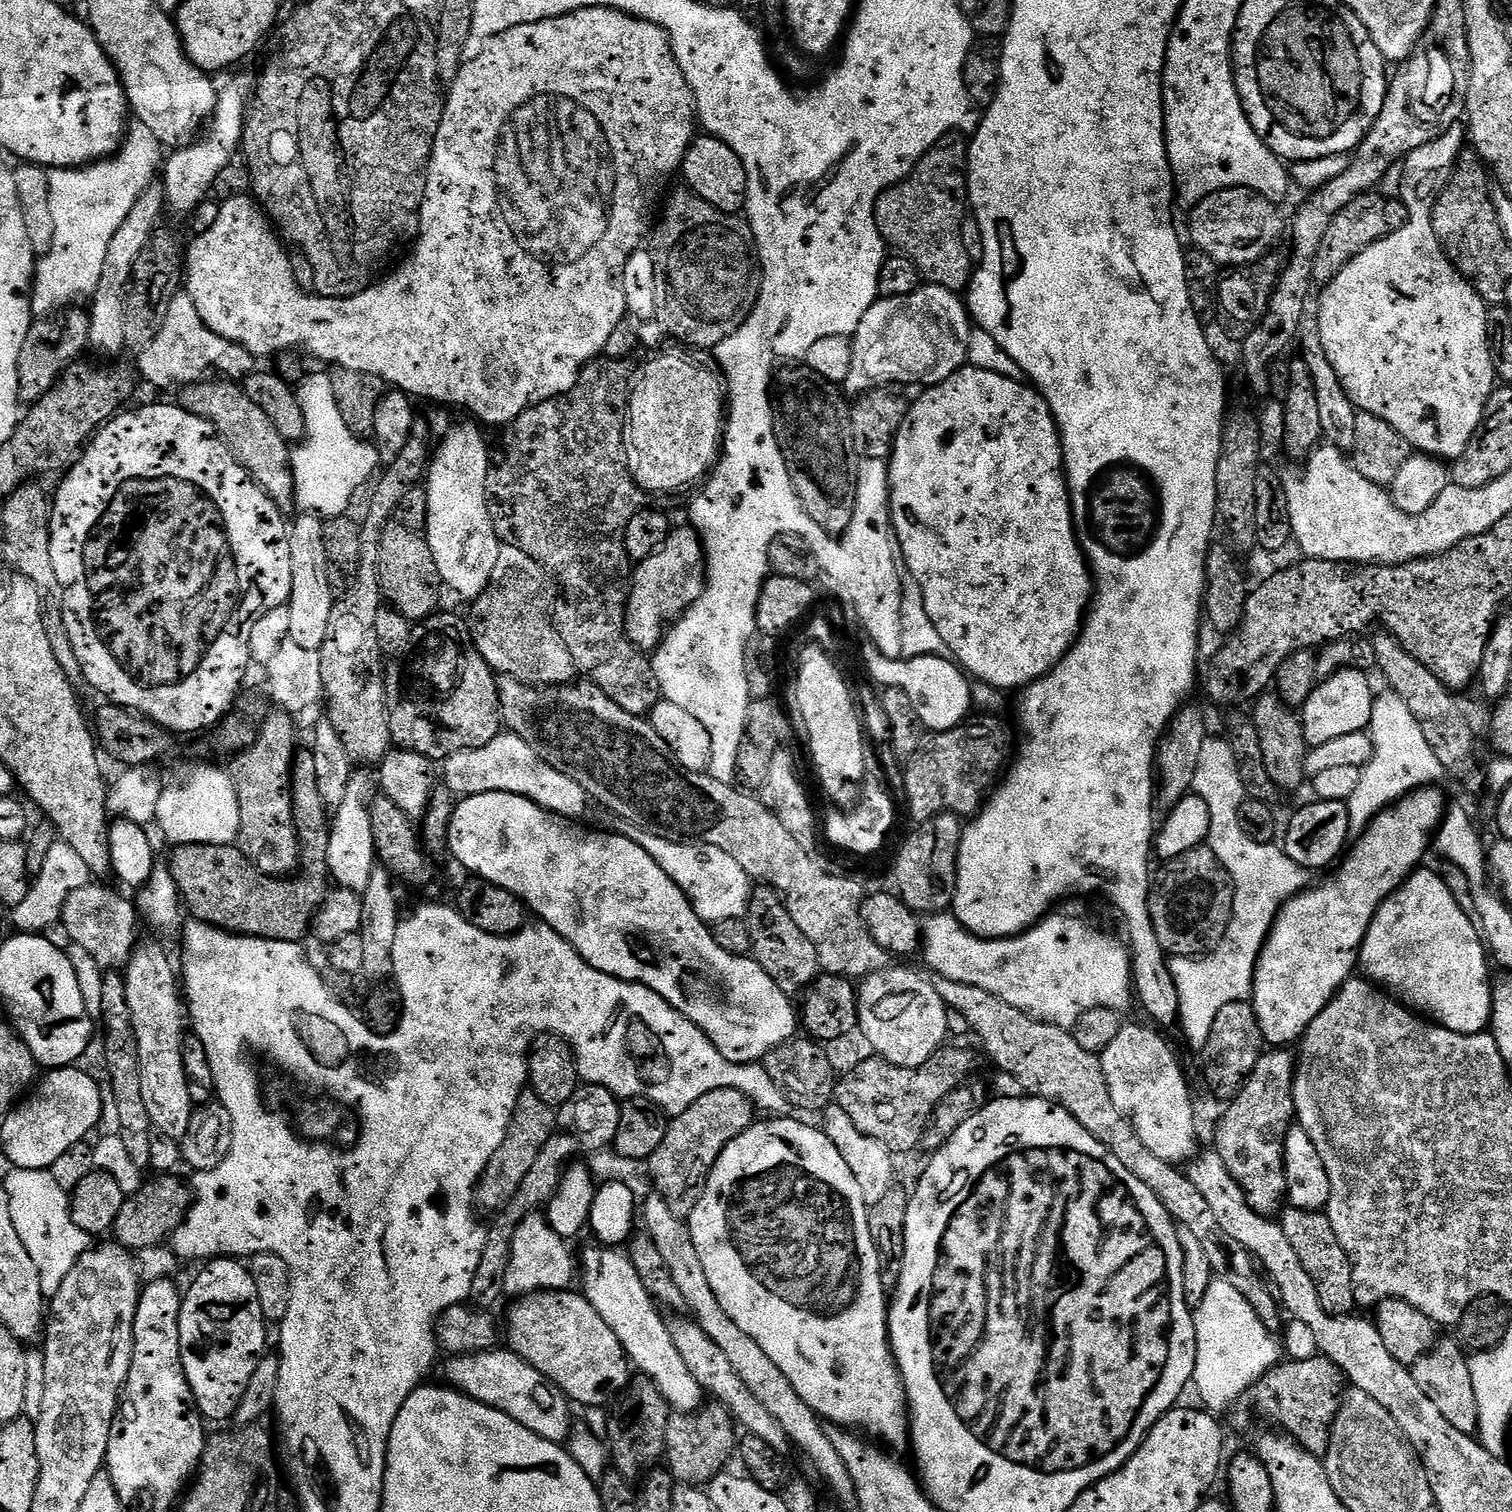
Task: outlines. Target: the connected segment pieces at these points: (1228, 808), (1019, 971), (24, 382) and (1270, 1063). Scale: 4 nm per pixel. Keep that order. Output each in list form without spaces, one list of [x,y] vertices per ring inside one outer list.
[[[1210,738],[1202,742],[1192,792],[1200,796],[1210,809],[1206,844],[1224,863],[1232,880],[1232,917],[1220,943],[1199,958],[1174,956],[1167,961],[1180,999],[1179,1027],[1184,1027],[1184,1036],[1190,1047],[1203,1050],[1206,1038],[1210,1038],[1210,1026],[1214,1026],[1214,1018],[1218,1018],[1218,1010],[1230,1002],[1251,997],[1256,963],[1268,931],[1284,903],[1309,887],[1310,872],[1307,868],[1298,868],[1283,847],[1275,843],[1259,844],[1242,834],[1242,826],[1238,826],[1238,806],[1242,806],[1246,795],[1238,778],[1232,748],[1226,739]]]
[[[951,911],[934,912],[923,921],[922,924],[922,957],[933,969],[935,975],[942,978],[950,978],[952,982],[966,982],[970,986],[978,986],[982,990],[986,990],[990,994],[994,994],[994,998],[1002,998],[1002,1002],[1010,1002],[1010,1006],[1014,1006],[1018,1010],[1022,1010],[1026,1015],[1033,1016],[1035,1020],[1044,1020],[1047,1024],[1053,1024],[1059,1028],[1071,1029],[1073,1024],[1078,1022],[1078,1018],[1086,1010],[1094,1010],[1095,1008],[1114,1008],[1124,1010],[1128,1003],[1134,1000],[1134,985],[1132,982],[1132,966],[1133,957],[1128,957],[1128,948],[1116,936],[1111,936],[1108,932],[1099,932],[1096,928],[1091,928],[1084,920],[1075,920],[1072,916],[1056,916],[1057,914],[1049,914],[1044,917],[1038,924],[1032,925],[1026,932],[1021,932],[1019,936],[1007,936],[1001,940],[984,940],[981,936],[974,936],[967,931],[960,923],[956,921]]]
[[[72,306],[55,314],[45,315],[30,326],[26,342],[22,342],[22,354],[18,354],[18,394],[21,405],[38,403],[50,389],[69,371],[72,360],[89,347],[90,315],[80,306]]]
[[[1268,1050],[1260,1055],[1242,1090],[1225,1107],[1228,1109],[1216,1128],[1214,1144],[1214,1150],[1244,1191],[1250,1206],[1269,1218],[1285,1207],[1288,1191],[1281,1141],[1294,1120],[1292,1078],[1296,1075],[1296,1061],[1293,1053],[1288,1052],[1291,1051]]]

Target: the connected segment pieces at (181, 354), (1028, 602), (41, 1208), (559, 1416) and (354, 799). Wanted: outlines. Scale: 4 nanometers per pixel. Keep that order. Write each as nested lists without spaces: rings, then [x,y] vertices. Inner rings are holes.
[[[178,294],[170,302],[170,310],[166,310],[166,322],[162,322],[162,330],[158,330],[158,338],[154,338],[154,342],[150,342],[150,346],[139,353],[138,360],[140,360],[140,364],[138,363],[139,375],[143,379],[145,376],[156,388],[168,388],[171,384],[176,384],[175,386],[198,384],[209,378],[227,378],[232,382],[240,382],[258,364],[257,357],[247,352],[242,345],[214,334],[214,330],[210,330],[206,326],[206,322],[202,322],[194,302],[186,294]]]
[[[971,366],[960,367],[945,381],[925,387],[921,392],[924,393],[916,401],[911,401],[909,410],[904,415],[891,457],[887,461],[891,531],[901,542],[906,566],[921,587],[926,612],[931,622],[934,622],[934,628],[942,636],[942,641],[948,645],[951,659],[969,677],[988,683],[990,687],[1023,690],[1040,677],[1047,676],[1075,644],[1094,594],[1094,576],[1080,543],[1076,540],[1076,528],[1072,525],[1072,503],[1068,497],[1068,477],[1064,474],[1064,452],[1060,446],[1056,419],[1035,387]]]
[[[12,1168],[9,1173],[2,1180],[2,1187],[10,1198],[10,1218],[14,1218],[14,1230],[18,1230],[22,1246],[26,1246],[30,1258],[34,1258],[34,1266],[38,1266],[38,1278],[42,1282],[45,1297],[50,1298],[58,1294],[62,1278],[74,1270],[78,1258],[88,1251],[90,1237],[86,1230],[78,1230],[78,1226],[74,1226],[69,1193],[62,1191],[58,1182],[54,1182],[51,1171],[27,1172]]]
[[[493,1350],[490,1352],[475,1352],[469,1356],[453,1356],[447,1362],[444,1372],[448,1375],[447,1383],[457,1392],[463,1392],[471,1400],[482,1402],[526,1426],[538,1438],[546,1438],[550,1442],[563,1445],[572,1430],[573,1409],[567,1396],[561,1394],[544,1379],[534,1366],[527,1364],[518,1354],[511,1350]]]
[[[365,769],[353,771],[346,786],[344,799],[334,810],[330,822],[330,843],[327,851],[327,868],[334,884],[351,892],[363,893],[370,882],[370,874],[376,867],[376,848],[373,846],[373,830],[370,801],[376,794],[375,779]]]

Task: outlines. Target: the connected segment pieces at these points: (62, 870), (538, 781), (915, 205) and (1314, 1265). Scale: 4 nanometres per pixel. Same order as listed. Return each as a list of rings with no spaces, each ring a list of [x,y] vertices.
[[[55,842],[48,848],[44,861],[40,864],[40,873],[28,885],[26,898],[14,909],[11,909],[12,924],[17,933],[47,933],[51,924],[59,925],[64,915],[64,903],[74,890],[82,890],[92,879],[93,874],[82,862],[82,857],[74,851],[74,846],[63,842]]]
[[[511,734],[495,736],[486,746],[462,750],[449,756],[443,761],[442,768],[443,787],[460,798],[487,792],[518,794],[522,798],[530,798],[530,802],[542,806],[548,812],[569,818],[580,818],[590,805],[589,796],[578,782],[574,782],[574,778],[554,770],[554,766],[547,764],[533,748],[526,746],[522,738]]]
[[[949,134],[916,163],[906,179],[876,200],[876,228],[889,249],[908,256],[927,283],[963,293],[974,263],[962,246],[962,222],[968,204],[968,146],[960,134]]]
[[[1288,1206],[1283,1209],[1278,1222],[1286,1238],[1290,1238],[1290,1246],[1294,1246],[1298,1262],[1302,1262],[1306,1274],[1310,1274],[1310,1282],[1314,1282],[1314,1290],[1318,1294],[1322,1310],[1326,1310],[1332,1316],[1353,1315],[1357,1302],[1354,1298],[1352,1267],[1346,1250],[1342,1250],[1342,1242],[1338,1242],[1338,1234],[1334,1234],[1334,1226],[1330,1226],[1327,1214],[1323,1211],[1311,1212]]]

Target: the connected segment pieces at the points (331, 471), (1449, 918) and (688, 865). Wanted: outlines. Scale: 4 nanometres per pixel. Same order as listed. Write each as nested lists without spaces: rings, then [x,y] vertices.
[[[327,371],[311,372],[296,388],[305,426],[303,440],[291,449],[292,478],[296,483],[294,504],[297,509],[300,507],[305,513],[321,518],[343,516],[349,511],[352,495],[377,475],[378,457],[375,447],[367,439],[355,436],[350,426],[342,422],[338,402],[334,402],[331,375]]]
[[[1416,870],[1382,903],[1370,922],[1360,943],[1358,968],[1371,983],[1391,994],[1401,1004],[1417,1013],[1426,1014],[1429,1021],[1458,1034],[1478,1034],[1489,1027],[1492,1019],[1492,990],[1488,984],[1489,957],[1473,917],[1464,913],[1448,884],[1436,872]]]
[[[619,818],[613,819],[610,824],[611,831],[618,836],[629,836],[634,842],[638,842],[638,846],[642,846],[646,850],[646,854],[650,854],[650,858],[654,858],[654,862],[658,862],[658,866],[662,866],[662,870],[666,870],[666,874],[686,893],[688,899],[692,901],[692,909],[700,915],[700,919],[705,924],[711,926],[722,922],[726,918],[744,918],[748,915],[748,902],[752,899],[754,891],[753,881],[748,879],[748,875],[742,866],[738,866],[738,862],[734,862],[734,858],[730,858],[730,854],[726,854],[726,850],[718,850],[718,846],[710,846],[709,844],[676,844],[673,840],[666,838],[658,838],[649,832],[643,832],[640,828],[635,828],[630,822]]]

